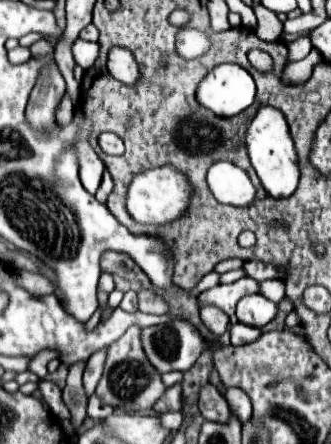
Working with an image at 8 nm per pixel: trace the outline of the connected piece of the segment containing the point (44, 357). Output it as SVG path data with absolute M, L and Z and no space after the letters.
M43 350L32 358L29 365L29 371L32 371L40 379L44 379L48 374L47 364L51 359L58 357L58 352L55 350Z

